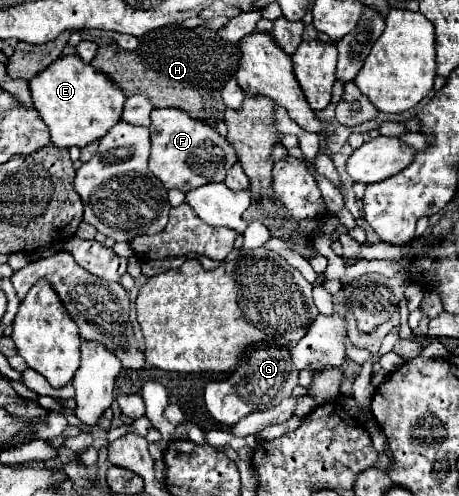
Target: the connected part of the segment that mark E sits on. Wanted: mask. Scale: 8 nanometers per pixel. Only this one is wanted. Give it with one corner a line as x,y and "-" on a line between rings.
79,54
61,56
55,60
55,64
29,80
29,88
35,110
49,126
51,142
59,148
83,148
89,142
99,140
113,124
119,122
125,104
125,94
121,88
103,76
103,72
97,72
91,64
85,64

